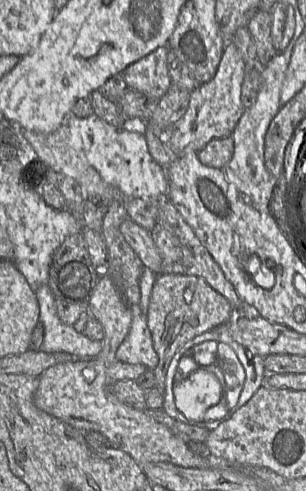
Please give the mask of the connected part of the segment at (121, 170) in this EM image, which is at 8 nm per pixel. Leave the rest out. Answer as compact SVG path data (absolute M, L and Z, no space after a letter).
M71 112L66 123L70 135L80 140L89 163L110 187L115 187L125 198L168 197L167 171L150 154L145 134L116 128L94 113L79 118Z

